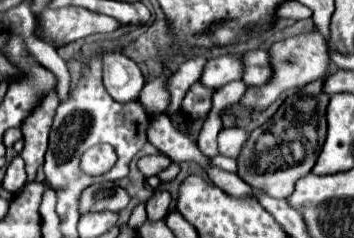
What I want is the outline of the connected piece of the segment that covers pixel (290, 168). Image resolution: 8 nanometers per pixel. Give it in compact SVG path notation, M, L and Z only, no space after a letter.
M315 80L295 92L291 92L275 116L251 132L243 152L239 154L237 174L255 188L265 190L273 198L289 198L295 190L295 182L311 172L315 160L325 142L325 110L329 96L323 92L325 80Z

